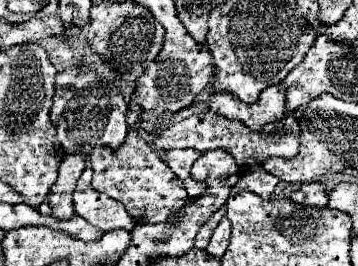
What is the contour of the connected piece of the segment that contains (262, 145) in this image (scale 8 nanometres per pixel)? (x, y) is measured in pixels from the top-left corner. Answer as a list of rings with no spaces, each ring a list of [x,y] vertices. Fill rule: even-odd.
[[[201,112],[201,114],[193,114],[187,120],[171,122],[165,130],[161,130],[155,136],[153,142],[155,142],[155,148],[161,152],[167,152],[173,148],[193,148],[197,152],[223,148],[235,156],[239,166],[257,168],[263,164],[263,160],[267,160],[271,156],[281,156],[281,158],[297,156],[297,152],[299,152],[299,122],[295,120],[293,114],[289,114],[287,118],[283,118],[279,122],[267,124],[261,132],[253,132],[247,126],[243,126],[241,122],[225,120],[223,116],[213,114],[213,112]]]

